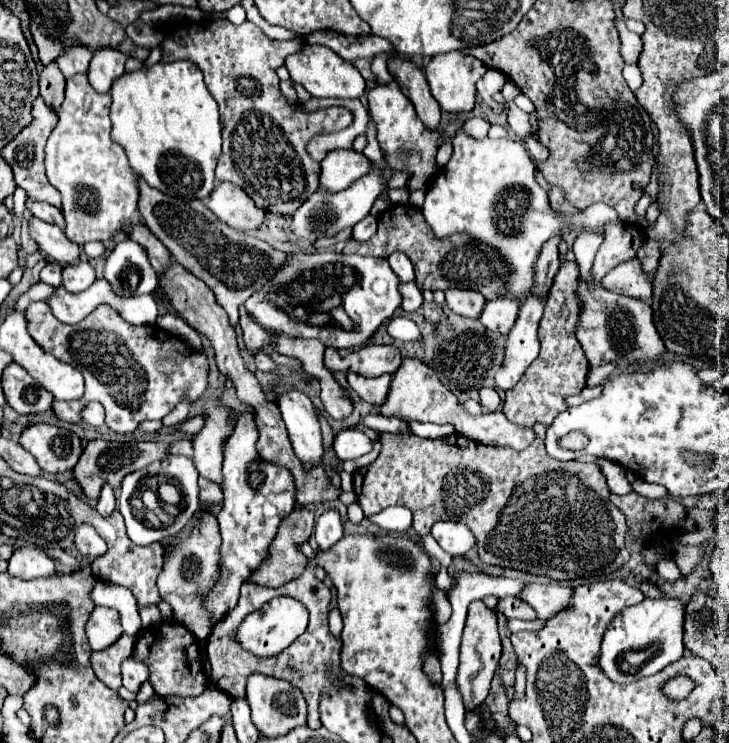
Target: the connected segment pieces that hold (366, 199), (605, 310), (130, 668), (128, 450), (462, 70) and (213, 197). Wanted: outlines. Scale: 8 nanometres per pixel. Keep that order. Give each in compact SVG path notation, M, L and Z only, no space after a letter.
M369 117L369 123L367 123L367 147L363 149L363 153L377 165L377 171L369 173L367 177L361 177L357 179L351 187L339 191L339 193L331 193L331 191L325 191L325 189L317 189L299 209L295 209L295 213L291 215L291 225L289 229L303 241L317 241L321 237L335 237L341 229L345 227L353 227L357 225L361 219L365 219L373 207L373 201L377 199L377 195L383 191L385 183L381 181L381 175L385 171L385 161L383 161L383 153L381 153L381 147L377 143L377 125L373 121L373 117Z
M581 281L577 293L583 303L581 321L577 325L577 341L581 343L591 367L597 367L605 361L617 361L619 367L635 361L653 361L665 351L663 341L653 325L651 307L645 301L609 293L601 285L597 289L591 289Z
M125 659L123 661L123 687L137 693L137 689L147 681L149 677L149 669L133 659Z
M93 439L83 449L79 463L73 469L73 475L89 499L99 499L101 487L105 483L109 483L117 491L121 487L121 481L125 475L145 469L155 461L163 461L169 455L171 455L169 443L111 443L111 441L103 441L103 439Z
M451 51L451 53L435 55L429 61L429 65L425 67L425 77L429 83L431 95L441 105L443 111L463 113L463 111L473 109L473 105L475 105L475 83L483 77L485 71L487 71L487 67L481 65L481 61L477 61L475 57L461 53L461 51Z
M219 183L211 191L207 207L219 221L239 231L255 231L265 219L265 211L259 209L247 193L233 183Z

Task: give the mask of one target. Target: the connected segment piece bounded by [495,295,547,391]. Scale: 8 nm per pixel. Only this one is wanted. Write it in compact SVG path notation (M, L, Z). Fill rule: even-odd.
M529 295L519 311L515 327L507 335L505 361L503 361L503 367L499 369L499 373L495 375L495 385L503 391L511 389L521 379L521 375L525 373L529 363L539 353L537 325L541 321L545 301L547 301L547 297Z

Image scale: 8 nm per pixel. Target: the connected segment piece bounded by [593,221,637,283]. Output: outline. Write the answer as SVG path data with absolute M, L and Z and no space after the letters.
M621 221L621 223L609 225L609 229L605 229L605 239L593 261L593 277L597 283L615 265L635 257L637 251L633 247L633 239L635 239L635 227L631 223Z

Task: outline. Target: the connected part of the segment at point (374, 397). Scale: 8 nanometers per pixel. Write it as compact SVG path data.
M349 373L347 379L349 379L349 385L355 389L355 393L357 393L363 401L381 407L381 405L387 401L393 375L383 375L383 377L377 377L377 379L367 379L367 377Z

